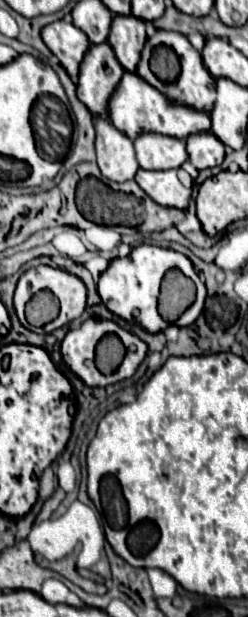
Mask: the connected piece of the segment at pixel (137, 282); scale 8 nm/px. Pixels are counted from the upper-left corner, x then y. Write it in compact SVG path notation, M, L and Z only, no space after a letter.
M140 244L126 258L114 258L110 262L110 266L106 268L106 272L98 280L98 294L100 294L102 302L106 304L106 308L110 312L114 312L116 316L120 316L128 322L134 320L142 328L146 328L148 332L160 332L168 326L168 322L158 314L156 304L158 304L160 282L170 268L180 268L195 283L196 300L176 322L178 327L191 326L203 312L207 289L196 268L194 268L194 264L184 254L180 254L176 250L160 248L160 246L152 246L152 244Z

